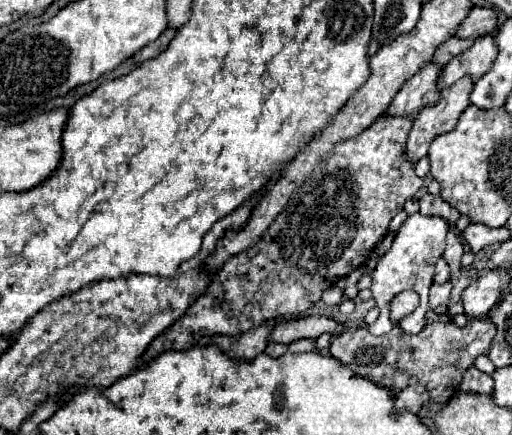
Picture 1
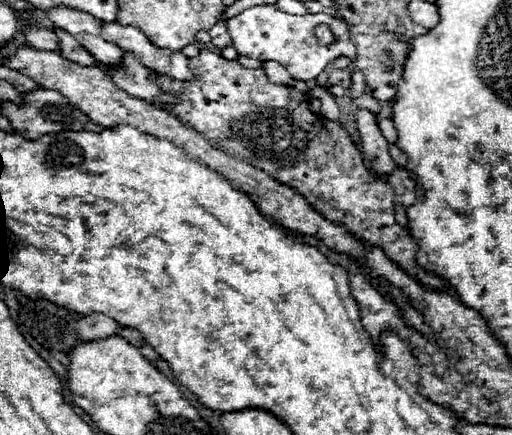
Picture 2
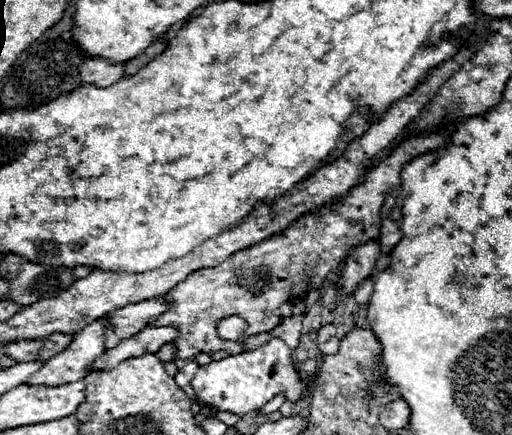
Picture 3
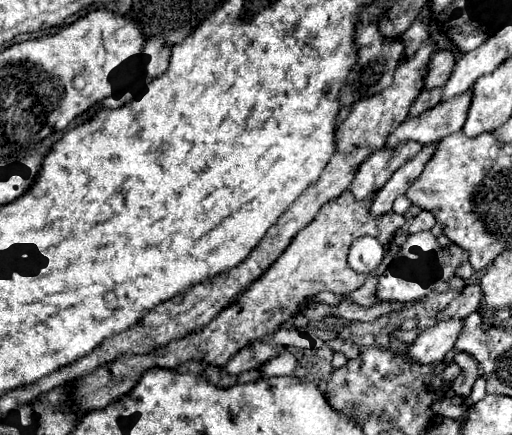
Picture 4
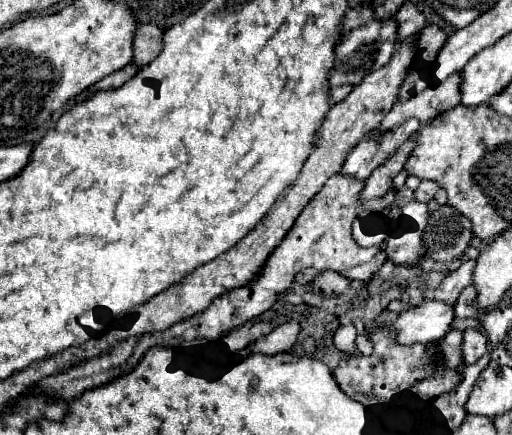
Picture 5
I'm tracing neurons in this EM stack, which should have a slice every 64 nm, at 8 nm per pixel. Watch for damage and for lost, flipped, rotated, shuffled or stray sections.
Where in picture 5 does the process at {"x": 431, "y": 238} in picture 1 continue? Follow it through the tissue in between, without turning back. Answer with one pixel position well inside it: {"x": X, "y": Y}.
{"x": 405, "y": 246}

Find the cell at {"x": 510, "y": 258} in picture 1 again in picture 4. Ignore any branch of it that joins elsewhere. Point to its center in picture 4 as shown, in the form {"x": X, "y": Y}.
{"x": 470, "y": 301}

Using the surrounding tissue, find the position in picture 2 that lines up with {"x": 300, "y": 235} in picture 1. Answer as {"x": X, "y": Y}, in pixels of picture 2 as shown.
{"x": 280, "y": 153}

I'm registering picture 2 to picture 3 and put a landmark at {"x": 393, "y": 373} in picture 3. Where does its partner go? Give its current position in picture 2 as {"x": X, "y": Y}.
{"x": 422, "y": 57}

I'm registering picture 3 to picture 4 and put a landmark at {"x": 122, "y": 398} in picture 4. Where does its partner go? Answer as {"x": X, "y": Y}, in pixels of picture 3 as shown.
{"x": 444, "y": 143}

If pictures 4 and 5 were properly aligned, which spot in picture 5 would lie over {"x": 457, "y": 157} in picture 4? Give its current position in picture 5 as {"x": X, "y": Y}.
{"x": 459, "y": 129}

